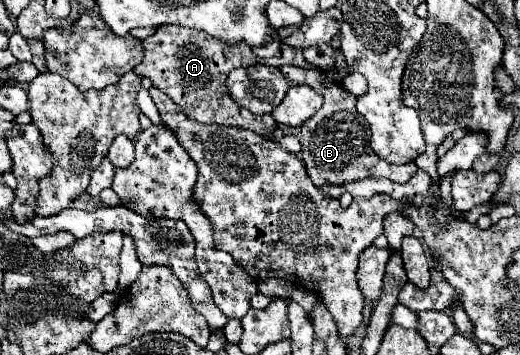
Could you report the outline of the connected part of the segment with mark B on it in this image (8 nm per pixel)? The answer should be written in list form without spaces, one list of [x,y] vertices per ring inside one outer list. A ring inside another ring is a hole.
[[[284,65],[282,75],[288,81],[300,81],[324,97],[324,105],[320,111],[310,117],[308,121],[302,123],[302,163],[308,171],[308,177],[316,187],[322,185],[342,185],[346,181],[358,181],[362,177],[386,177],[396,183],[406,183],[410,177],[418,171],[414,163],[406,165],[390,165],[388,161],[380,159],[372,147],[368,147],[368,123],[360,113],[354,109],[356,107],[356,97],[348,93],[340,83],[330,83],[324,85],[324,71],[316,71],[312,67],[296,67],[296,65]]]

